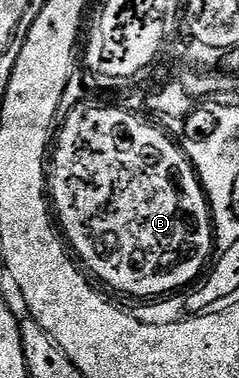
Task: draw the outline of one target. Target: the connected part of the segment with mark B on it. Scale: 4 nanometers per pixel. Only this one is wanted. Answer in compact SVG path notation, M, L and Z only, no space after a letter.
M83 107L76 108L68 117L67 115L63 117L58 128L58 135L54 140L54 155L50 160L50 200L54 205L59 227L71 251L97 281L100 279L102 283L109 284L110 287L117 288L128 296L164 298L169 294L180 292L181 289L187 288L190 278L196 276L196 268L204 264L204 256L208 256L208 216L204 216L204 190L201 188L201 182L196 175L196 169L192 166L192 161L184 155L179 143L163 127L155 128L150 121L143 120L142 117L135 116L124 108Z

